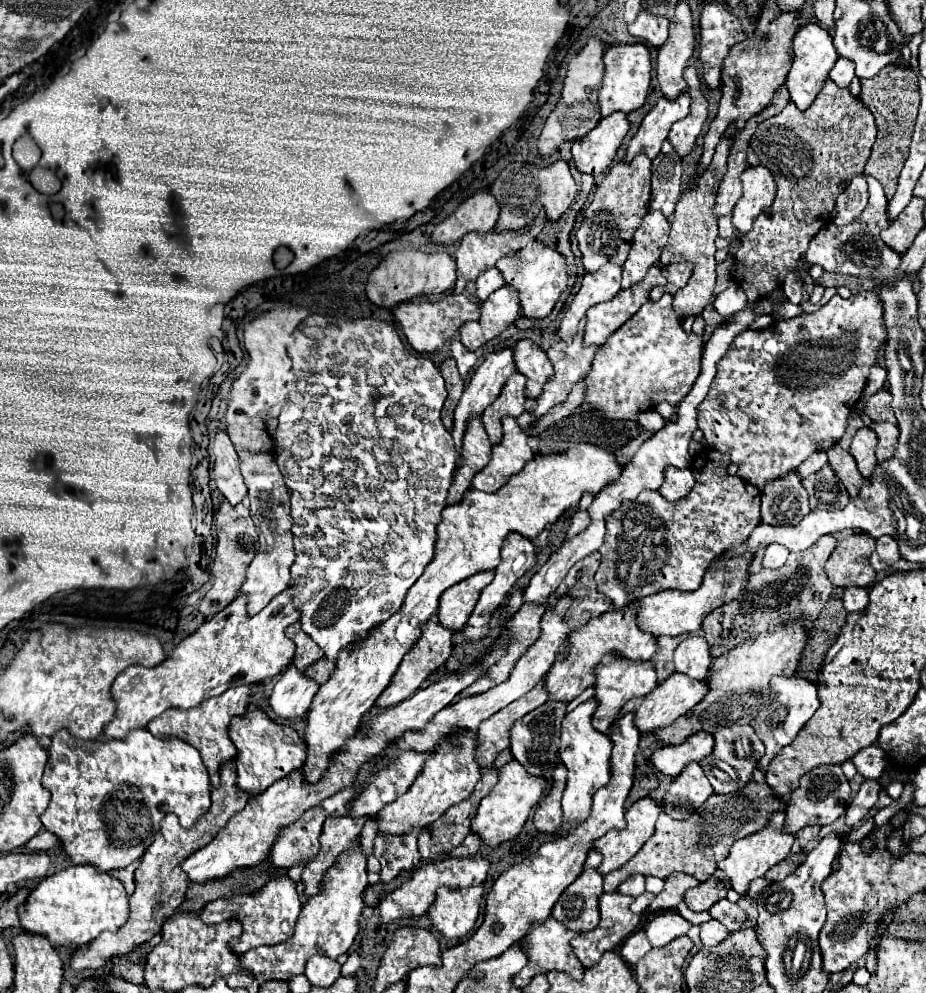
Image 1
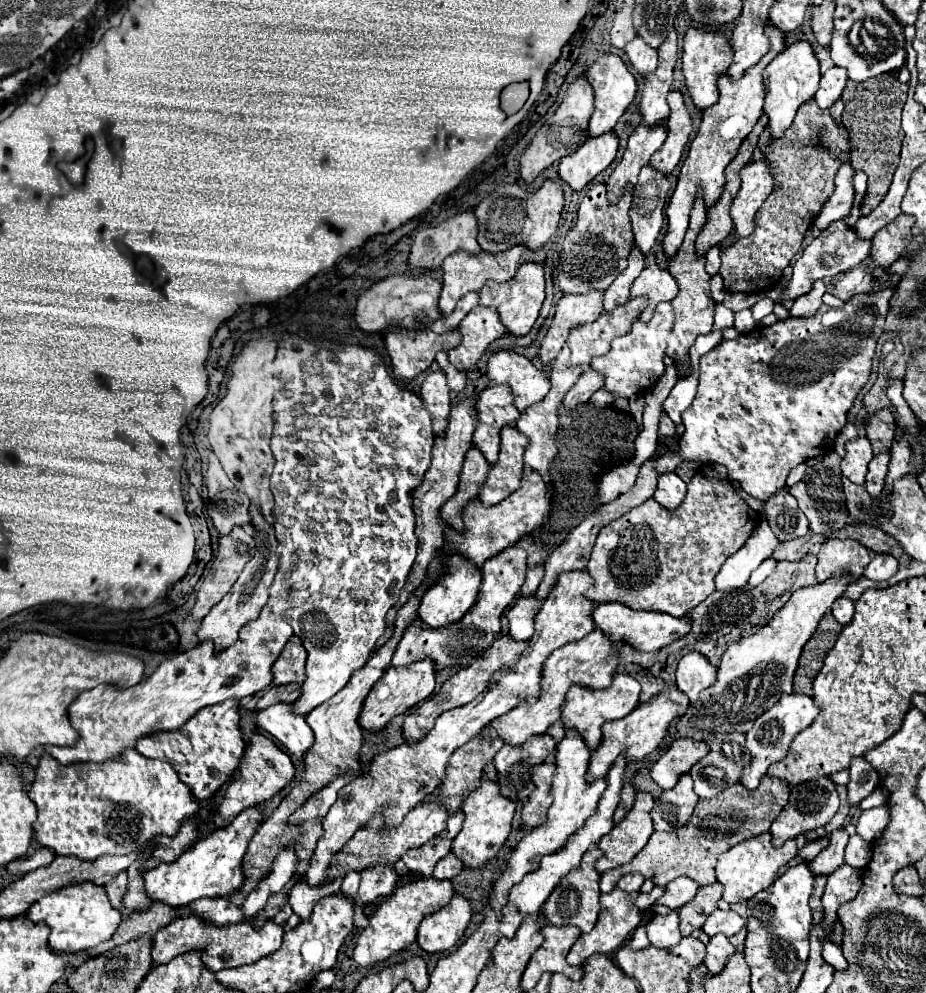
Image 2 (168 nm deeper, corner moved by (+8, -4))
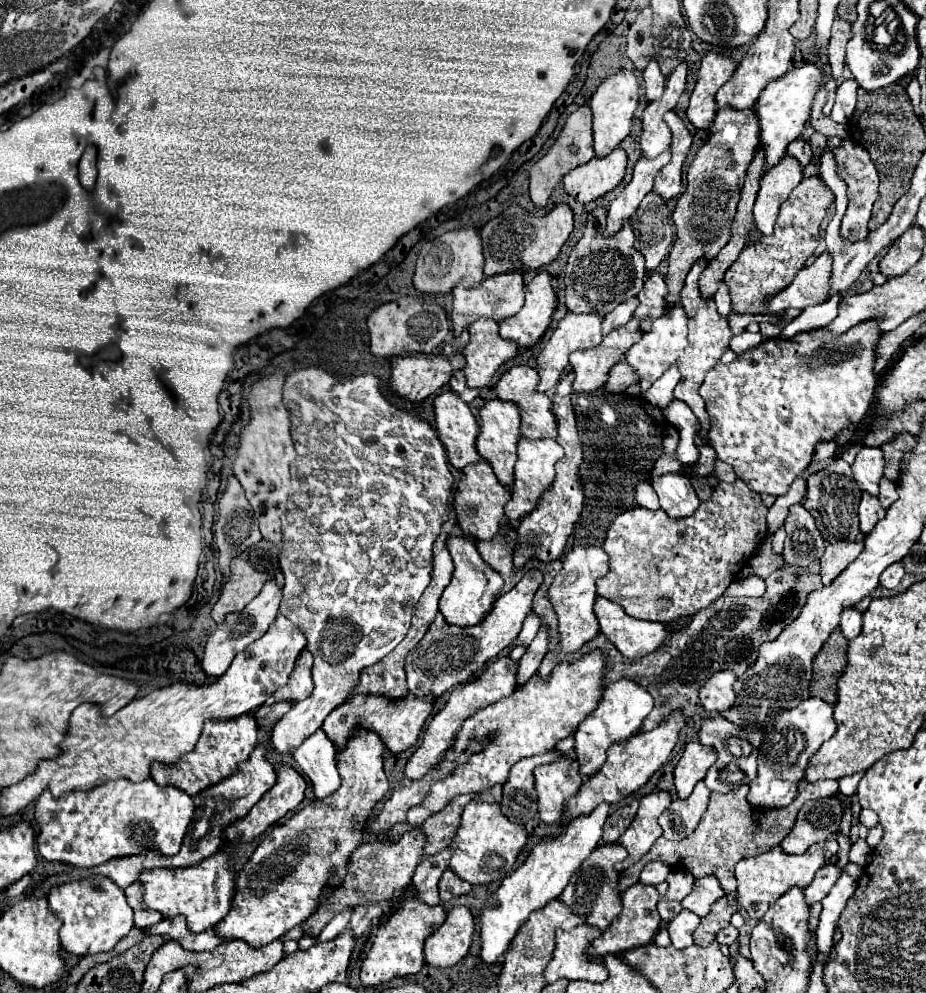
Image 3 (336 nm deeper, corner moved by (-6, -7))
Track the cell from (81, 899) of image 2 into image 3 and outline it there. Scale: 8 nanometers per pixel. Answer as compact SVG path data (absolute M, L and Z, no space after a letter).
M94 873L88 875L86 879L60 883L48 891L48 903L54 915L62 919L60 927L62 947L78 957L88 953L110 951L134 927L132 907L126 903L124 891L110 877L104 875Z

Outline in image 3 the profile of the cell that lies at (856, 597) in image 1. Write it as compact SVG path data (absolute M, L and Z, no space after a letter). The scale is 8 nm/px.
M844 609L840 615L840 629L846 639L854 639L862 631L862 613L856 609Z

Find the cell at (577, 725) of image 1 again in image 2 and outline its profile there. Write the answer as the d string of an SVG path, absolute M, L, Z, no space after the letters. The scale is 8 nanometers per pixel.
M568 728L564 738L556 744L556 774L554 774L554 780L552 780L554 804L548 810L548 820L542 826L534 828L528 836L524 836L520 840L520 844L516 846L514 854L512 854L512 858L508 862L508 870L500 876L500 880L494 886L494 892L490 894L490 904L498 912L498 918L500 918L500 908L504 906L510 888L516 882L520 882L524 878L524 874L528 874L530 870L534 870L538 866L540 860L536 856L546 856L546 854L552 854L552 852L560 850L564 846L564 842L568 840L568 836L574 834L590 818L590 814L596 812L598 800L600 800L602 792L606 790L606 780L598 778L594 782L588 782L586 780L588 762L590 762L588 746L584 744L578 730Z

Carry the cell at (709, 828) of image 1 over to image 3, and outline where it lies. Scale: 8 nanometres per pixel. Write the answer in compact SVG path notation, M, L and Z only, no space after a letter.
M834 779L816 781L816 783L800 781L798 797L786 809L754 811L754 809L750 809L750 805L746 801L746 795L748 795L748 785L742 785L742 787L734 789L734 791L728 791L728 793L710 793L708 809L706 809L704 817L700 819L698 827L694 829L694 833L688 835L682 841L668 841L664 837L656 839L654 845L650 847L650 851L642 857L642 861L638 861L630 869L622 871L622 875L620 875L620 891L626 891L630 885L638 883L640 871L644 869L646 863L650 863L650 861L666 861L666 865L670 865L672 869L686 867L686 871L694 873L696 879L706 877L706 875L714 875L720 881L720 885L722 885L722 889L726 893L734 893L736 891L734 865L740 859L756 857L760 853L770 851L774 845L780 845L782 839L792 831L800 807L806 801L810 801L810 799L822 799L822 797L838 795L838 781L834 781Z

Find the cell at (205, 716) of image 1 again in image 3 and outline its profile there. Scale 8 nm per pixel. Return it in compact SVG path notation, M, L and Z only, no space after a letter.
M250 715L236 717L234 721L206 721L194 751L182 755L174 765L154 765L150 769L150 777L156 781L156 785L162 787L174 785L188 795L198 795L204 789L216 785L218 781L230 777L230 773L234 773L238 763L250 757L256 745L258 745L258 725Z

